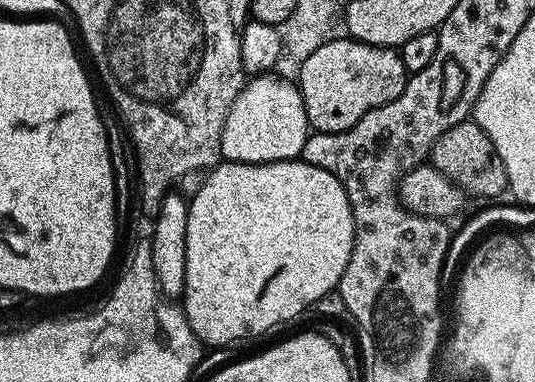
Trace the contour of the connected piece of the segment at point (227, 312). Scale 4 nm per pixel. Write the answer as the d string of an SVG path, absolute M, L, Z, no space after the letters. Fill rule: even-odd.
M281 160L267 164L235 164L223 162L205 173L202 185L188 200L188 226L186 227L186 245L188 246L188 262L186 263L186 290L180 304L186 314L186 321L194 336L206 346L222 348L225 344L234 344L237 340L246 340L249 336L262 336L269 328L277 324L286 324L294 320L302 311L313 309L314 304L324 294L337 289L340 278L344 274L344 266L348 266L352 246L354 245L354 215L348 202L348 194L342 183L328 170L320 166L312 166L305 160Z

